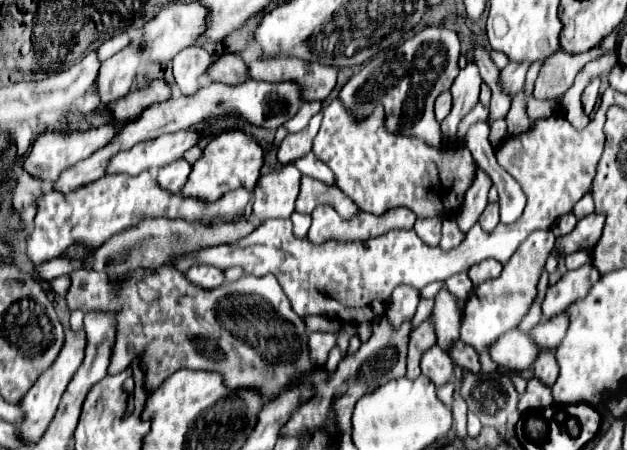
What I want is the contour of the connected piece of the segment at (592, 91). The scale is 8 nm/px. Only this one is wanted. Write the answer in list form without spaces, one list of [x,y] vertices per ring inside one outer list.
[[[594,79],[582,93],[582,107],[584,107],[584,113],[590,115],[594,105],[596,105],[596,99],[598,99],[598,89],[600,89],[600,79]]]

